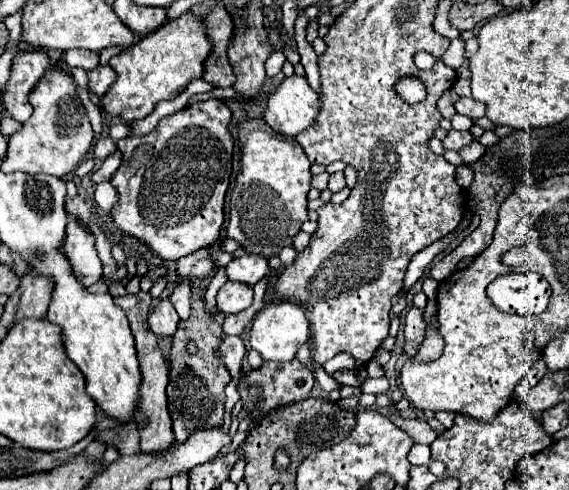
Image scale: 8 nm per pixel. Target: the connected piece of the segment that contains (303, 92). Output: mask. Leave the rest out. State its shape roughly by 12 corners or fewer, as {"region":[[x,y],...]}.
{"region":[[304,76],[286,78],[264,122],[286,138],[312,126],[320,98]]}

